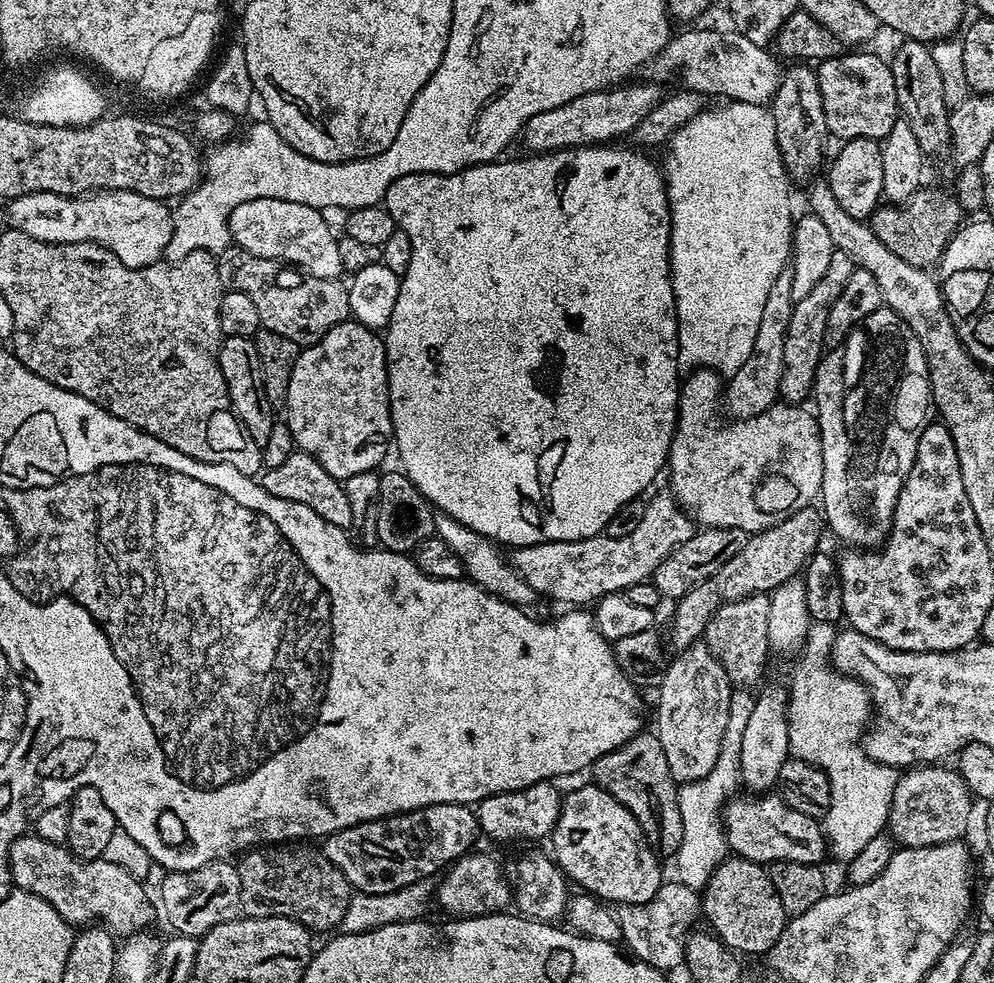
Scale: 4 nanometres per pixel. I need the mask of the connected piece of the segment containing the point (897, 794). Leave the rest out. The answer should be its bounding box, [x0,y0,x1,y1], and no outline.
[886,766,974,848]

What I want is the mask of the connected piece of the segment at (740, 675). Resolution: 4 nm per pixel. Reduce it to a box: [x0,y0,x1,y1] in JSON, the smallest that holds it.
[703,595,770,686]

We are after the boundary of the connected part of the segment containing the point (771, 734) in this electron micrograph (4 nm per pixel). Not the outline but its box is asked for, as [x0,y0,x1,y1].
[739,687,790,795]

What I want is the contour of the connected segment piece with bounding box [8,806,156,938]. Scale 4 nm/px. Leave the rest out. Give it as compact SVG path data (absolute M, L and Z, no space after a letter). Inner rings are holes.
M38 806L31 808L24 817L22 822L14 822L14 830L10 833L12 844L9 848L8 863L9 870L12 873L13 885L19 890L37 896L46 901L48 906L60 916L69 925L86 926L95 922L104 923L107 929L120 938L130 938L142 931L153 918L156 918L156 908L151 898L143 887L145 885L133 877L130 872L124 870L122 866L114 864L114 862L106 861L103 856L96 857L93 860L86 860L81 857L73 857L65 845L46 842L40 836L29 834L23 836L23 833L28 828L31 822L35 822L46 808Z

